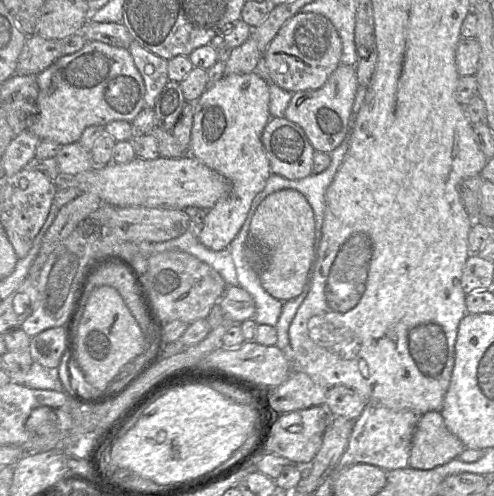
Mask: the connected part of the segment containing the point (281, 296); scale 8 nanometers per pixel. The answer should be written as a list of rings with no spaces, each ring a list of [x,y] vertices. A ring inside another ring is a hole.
[[[283,189],[269,195],[257,208],[244,246],[244,257],[258,274],[262,287],[274,298],[287,302],[297,298],[307,282],[314,258],[316,237],[314,211],[305,196],[293,189]]]

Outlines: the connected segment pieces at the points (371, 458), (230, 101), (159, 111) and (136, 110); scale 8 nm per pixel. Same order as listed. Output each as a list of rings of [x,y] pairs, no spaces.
[[[367,404],[354,421],[348,446],[336,471],[355,464],[369,464],[386,472],[409,467],[412,439],[421,415],[409,411],[394,411],[379,405]]]
[[[255,71],[225,75],[212,87],[206,88],[195,101],[190,155],[231,183],[229,195],[209,210],[198,236],[199,241],[213,251],[229,248],[245,223],[253,200],[263,191],[272,174],[261,140],[271,118],[269,105],[269,86]]]
[[[169,80],[156,99],[154,106],[156,125],[162,130],[171,132],[186,102],[180,83]]]
[[[87,41],[79,51],[64,55],[47,69],[36,76],[39,87],[39,118],[31,118],[32,124],[27,132],[41,141],[53,141],[60,145],[80,141],[84,130],[90,126],[102,125],[126,120],[133,122],[136,116],[145,109],[145,84],[128,49],[111,46],[100,41]]]

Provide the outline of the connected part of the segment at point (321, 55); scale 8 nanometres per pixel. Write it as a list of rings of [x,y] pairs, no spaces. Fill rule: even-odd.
[[[298,12],[279,29],[264,53],[271,80],[296,93],[321,88],[341,64],[341,39],[328,18],[314,12]]]

